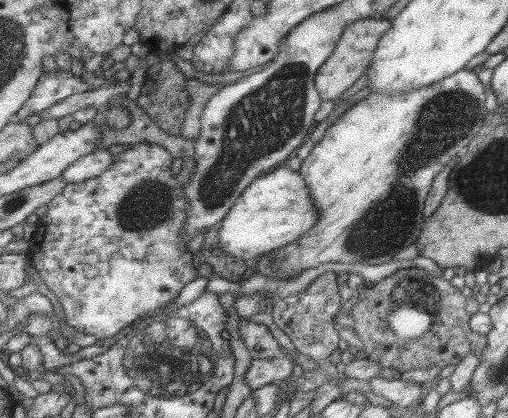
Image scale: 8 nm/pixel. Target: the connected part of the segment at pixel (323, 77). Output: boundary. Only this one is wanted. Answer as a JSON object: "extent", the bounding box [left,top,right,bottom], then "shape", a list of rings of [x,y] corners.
{"extent":[315,19,391,101],"shape":[[[386,19],[358,20],[355,24],[348,26],[334,54],[318,70],[315,83],[323,100],[331,101],[340,98],[350,86],[356,84],[356,80],[360,80],[360,75],[364,74],[364,71],[368,70],[372,64],[372,53],[375,52],[380,37],[387,33],[390,27],[391,24]]]}

